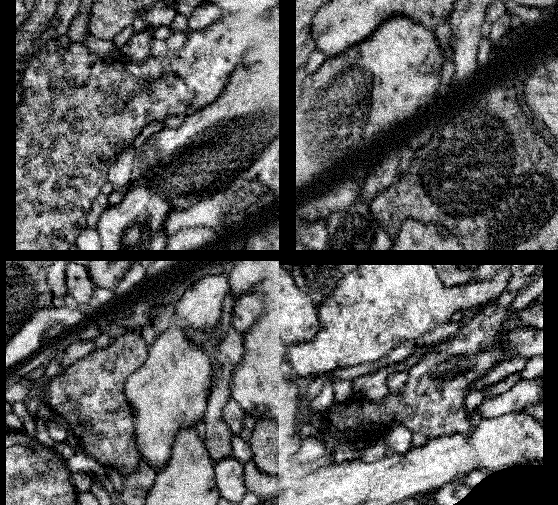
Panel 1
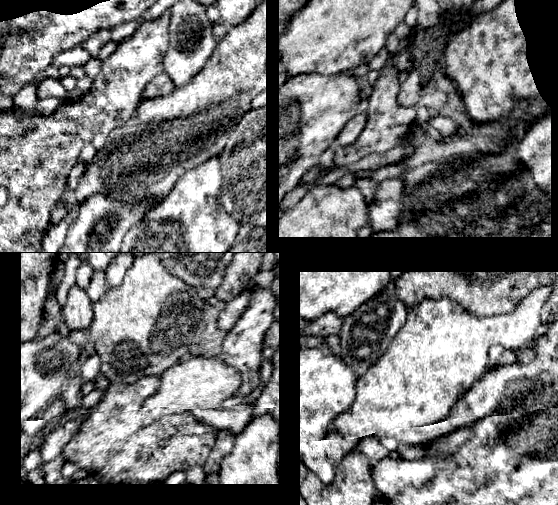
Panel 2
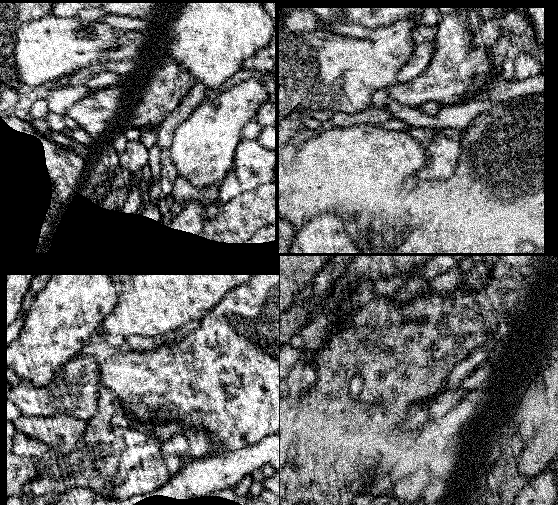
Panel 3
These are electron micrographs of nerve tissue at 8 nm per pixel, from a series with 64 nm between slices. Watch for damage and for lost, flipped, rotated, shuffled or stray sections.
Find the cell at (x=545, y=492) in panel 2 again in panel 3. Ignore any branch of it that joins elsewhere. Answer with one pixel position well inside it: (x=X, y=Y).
(x=235, y=378)

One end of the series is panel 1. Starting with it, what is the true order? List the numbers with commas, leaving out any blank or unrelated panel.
1, 2, 3

